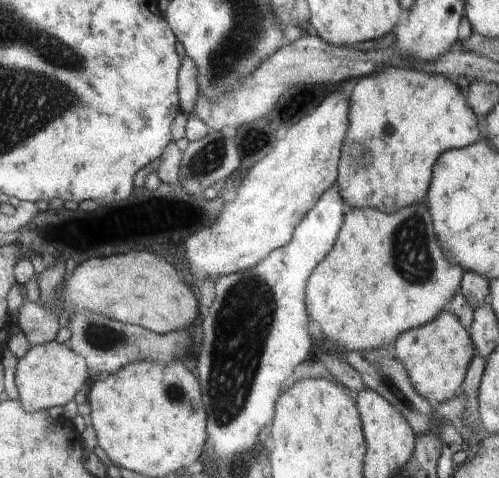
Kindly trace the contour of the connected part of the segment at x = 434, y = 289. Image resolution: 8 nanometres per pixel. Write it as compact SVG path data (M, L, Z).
M425 202L384 214L377 208L345 211L342 228L326 258L310 274L306 310L331 342L346 350L394 346L400 334L426 326L460 292L463 270L438 244Z

